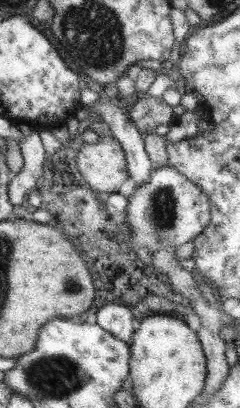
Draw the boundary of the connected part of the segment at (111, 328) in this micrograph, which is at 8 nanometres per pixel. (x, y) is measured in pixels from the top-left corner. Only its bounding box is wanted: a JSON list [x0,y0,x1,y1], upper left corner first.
[96,306,136,345]

